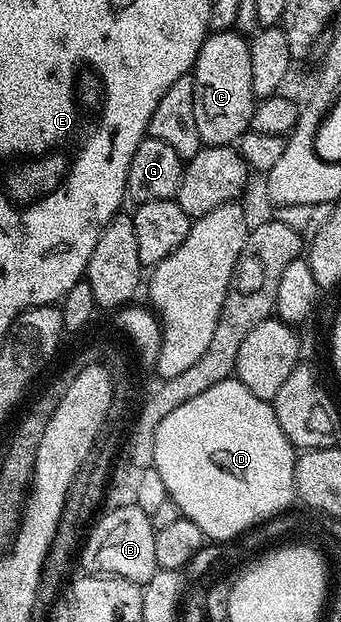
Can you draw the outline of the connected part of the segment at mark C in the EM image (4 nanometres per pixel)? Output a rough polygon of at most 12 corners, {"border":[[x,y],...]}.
{"border":[[218,30],[192,71],[195,125],[231,146],[251,124],[246,35]]}

